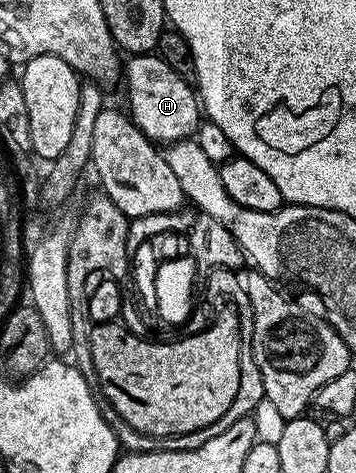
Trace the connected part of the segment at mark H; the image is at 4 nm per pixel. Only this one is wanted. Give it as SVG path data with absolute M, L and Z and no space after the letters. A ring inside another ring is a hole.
M157 53L135 54L124 66L126 102L130 119L155 144L169 144L189 139L197 131L200 121L200 98L195 87L180 80L172 68Z

